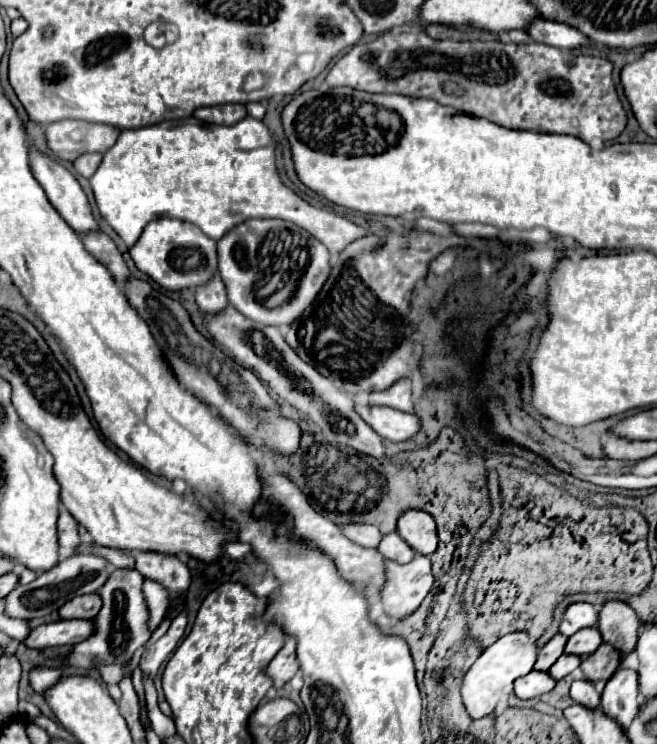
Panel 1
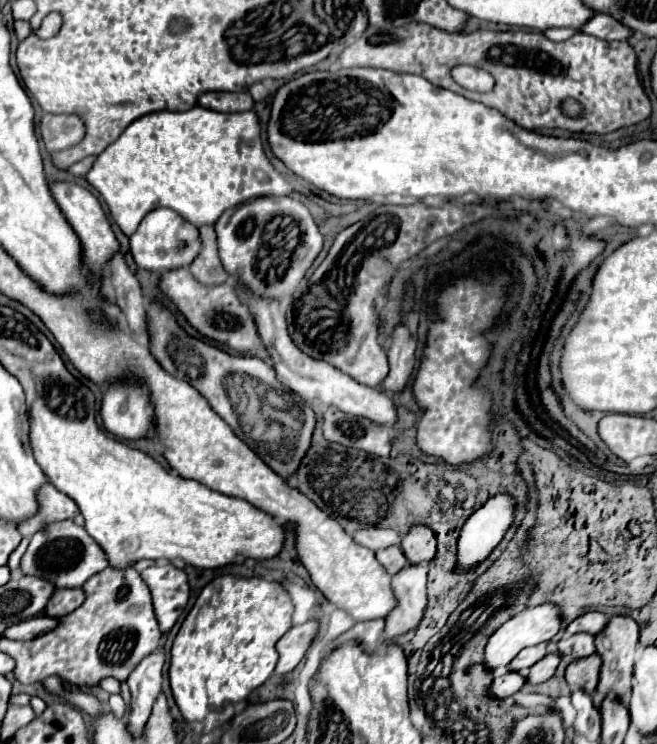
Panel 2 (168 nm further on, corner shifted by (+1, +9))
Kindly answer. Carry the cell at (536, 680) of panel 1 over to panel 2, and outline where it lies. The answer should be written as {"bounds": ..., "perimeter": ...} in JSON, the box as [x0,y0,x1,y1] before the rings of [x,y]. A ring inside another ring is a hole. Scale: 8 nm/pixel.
{"bounds":[488,672,526,700],"perimeter":[[[506,672],[502,676],[496,676],[492,680],[492,684],[488,686],[488,698],[494,698],[494,700],[508,698],[514,692],[518,692],[522,684],[526,684],[526,678],[516,672]]]}

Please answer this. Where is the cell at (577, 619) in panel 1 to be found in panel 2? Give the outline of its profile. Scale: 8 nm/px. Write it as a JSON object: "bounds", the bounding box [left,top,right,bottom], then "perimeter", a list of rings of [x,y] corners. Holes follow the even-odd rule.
{"bounds":[566,612,608,636],"perimeter":[[[586,612],[586,614],[578,616],[574,622],[568,624],[566,634],[572,636],[572,634],[578,634],[578,632],[586,632],[586,634],[596,636],[606,628],[606,622],[608,622],[608,618],[602,612]]]}

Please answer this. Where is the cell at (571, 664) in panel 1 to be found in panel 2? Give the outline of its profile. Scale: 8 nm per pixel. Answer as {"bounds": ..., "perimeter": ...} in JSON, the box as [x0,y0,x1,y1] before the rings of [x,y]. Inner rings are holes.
{"bounds":[526,654,560,684],"perimeter":[[[548,654],[548,656],[544,656],[542,660],[538,660],[538,662],[530,668],[530,672],[528,672],[528,676],[526,676],[526,682],[528,682],[528,684],[542,684],[542,682],[546,682],[546,680],[556,672],[558,662],[560,662],[560,656],[558,656],[558,654]]]}

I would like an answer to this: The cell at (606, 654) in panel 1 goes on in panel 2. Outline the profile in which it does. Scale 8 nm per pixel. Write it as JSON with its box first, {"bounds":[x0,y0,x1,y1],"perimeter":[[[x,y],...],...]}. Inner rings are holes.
{"bounds":[566,654,602,694],"perimeter":[[[592,654],[588,658],[578,658],[570,662],[570,666],[566,668],[566,682],[572,688],[580,688],[580,690],[586,690],[586,694],[592,694],[598,684],[600,666],[602,666],[602,660],[598,654]]]}

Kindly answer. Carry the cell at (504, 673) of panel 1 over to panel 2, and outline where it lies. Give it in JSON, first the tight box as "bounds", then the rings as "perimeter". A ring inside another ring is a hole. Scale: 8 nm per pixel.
{"bounds":[486,604,562,670],"perimeter":[[[540,604],[540,606],[532,606],[532,608],[526,608],[524,612],[516,614],[514,618],[510,618],[506,624],[502,624],[488,640],[486,644],[486,668],[488,670],[494,670],[494,668],[506,668],[510,664],[510,660],[522,650],[522,648],[528,648],[528,646],[536,646],[540,642],[548,642],[550,638],[554,638],[560,630],[560,624],[562,624],[562,614],[560,614],[560,608],[556,604]]]}

